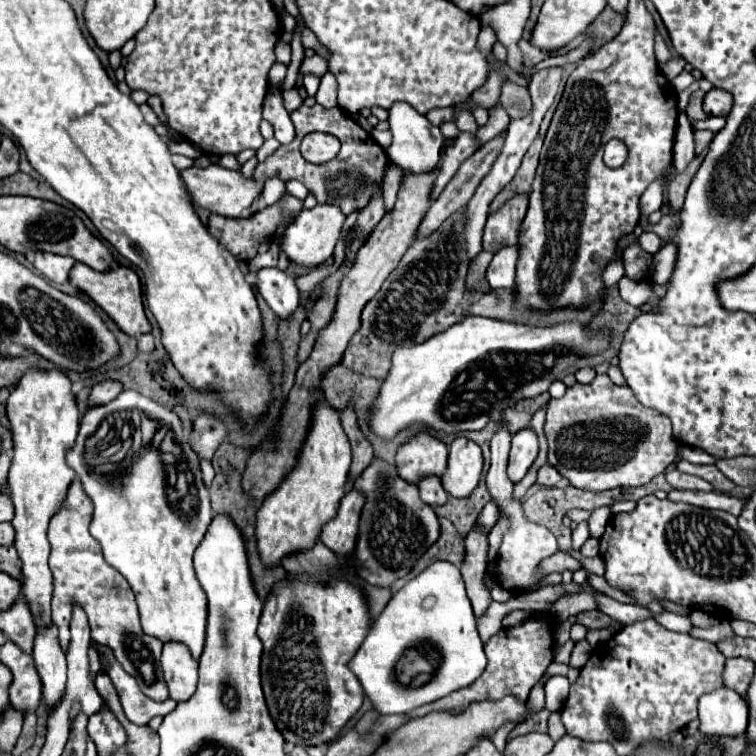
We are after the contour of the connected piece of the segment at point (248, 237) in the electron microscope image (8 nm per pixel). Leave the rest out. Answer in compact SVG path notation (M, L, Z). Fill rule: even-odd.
M287 193L287 195L283 195L275 205L269 205L269 207L265 207L265 209L253 213L253 215L247 217L247 219L243 219L243 217L231 219L231 217L223 217L223 215L215 215L215 213L213 213L213 215L209 217L207 227L209 227L209 233L211 233L219 243L223 243L237 259L241 259L241 261L251 261L251 259L257 255L259 245L267 243L267 241L275 235L275 231L277 231L277 227L279 227L281 223L291 223L301 209L303 209L303 201L297 199L297 197L293 197L291 193Z

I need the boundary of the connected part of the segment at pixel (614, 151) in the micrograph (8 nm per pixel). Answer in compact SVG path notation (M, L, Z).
M611 139L607 145L605 145L605 157L603 161L607 165L623 165L627 161L627 147L623 141L617 141L617 139Z

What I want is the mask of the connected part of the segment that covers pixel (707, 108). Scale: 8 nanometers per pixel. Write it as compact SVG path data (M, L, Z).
M711 89L703 99L703 111L709 117L727 117L733 107L733 97L723 89Z

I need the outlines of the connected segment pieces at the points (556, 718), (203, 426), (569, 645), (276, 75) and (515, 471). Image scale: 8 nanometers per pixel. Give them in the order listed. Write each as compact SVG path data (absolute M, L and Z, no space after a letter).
M553 711L551 717L549 717L549 737L553 741L559 741L563 735L565 735L565 727L563 727L563 721L561 721L561 715L559 711Z
M201 413L193 421L193 431L191 431L189 443L199 457L211 459L213 453L217 451L217 447L221 445L221 441L225 439L225 435L227 435L227 427L217 415Z
M571 639L563 646L556 647L554 650L554 661L561 664L568 664L575 642Z
M277 61L277 63L271 67L271 71L269 71L269 81L271 81L273 85L277 85L277 83L281 83L281 81L283 81L285 73L287 73L287 65Z
M521 429L513 435L511 453L509 453L509 469L507 475L513 483L521 481L527 469L533 465L539 451L539 439L533 429Z

